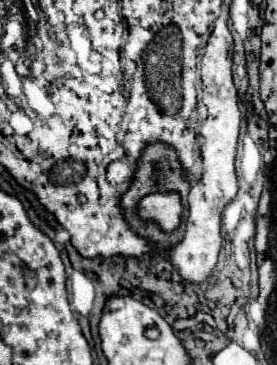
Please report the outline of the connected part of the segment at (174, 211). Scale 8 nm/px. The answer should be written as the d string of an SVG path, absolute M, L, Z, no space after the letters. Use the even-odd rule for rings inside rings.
M158 192L150 194L140 200L140 212L144 220L152 220L160 224L162 230L172 232L180 224L180 214L182 214L182 202L178 194L172 192Z

